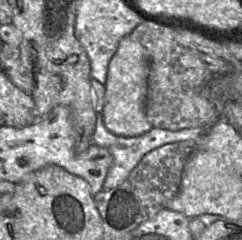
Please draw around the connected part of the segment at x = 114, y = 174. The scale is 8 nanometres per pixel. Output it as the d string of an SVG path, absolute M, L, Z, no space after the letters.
M101 113L96 114L96 126L93 136L93 143L107 149L113 157L113 164L108 170L102 191L110 191L124 182L133 169L139 164L142 158L150 151L170 143L177 143L186 140L199 140L209 128L188 128L179 131L170 131L161 128L152 128L145 134L136 137L121 137L111 133L104 125Z

